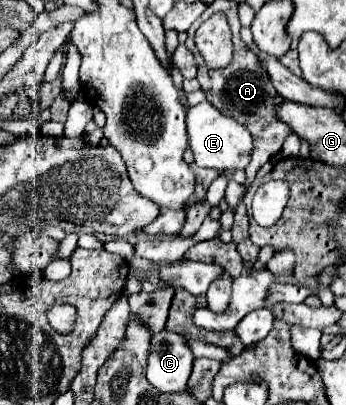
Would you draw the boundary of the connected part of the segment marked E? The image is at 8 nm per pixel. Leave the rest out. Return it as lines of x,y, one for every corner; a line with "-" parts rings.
207,101
189,107
187,111
187,133
189,133
189,145
195,155
197,167
213,167
213,169
245,169
249,165
252,152
252,136
241,127
235,119
229,119
221,115
213,105

